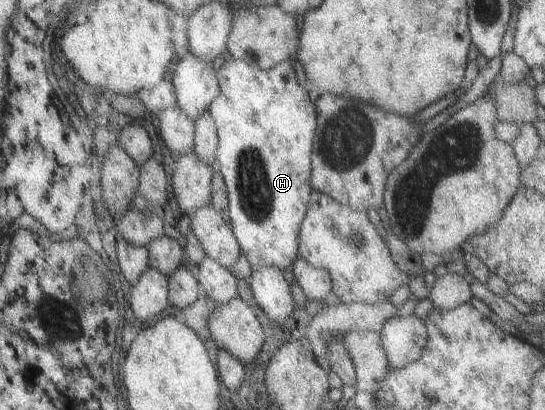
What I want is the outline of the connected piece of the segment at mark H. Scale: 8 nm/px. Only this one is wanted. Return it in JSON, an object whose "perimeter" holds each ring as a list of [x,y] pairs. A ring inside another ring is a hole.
{"perimeter":[[[230,55],[216,73],[219,93],[207,111],[215,124],[213,167],[225,184],[232,234],[251,269],[273,266],[284,271],[297,257],[297,232],[313,193],[310,188],[310,155],[316,129],[316,109],[296,81],[288,60],[280,61],[268,70],[260,70]]]}

